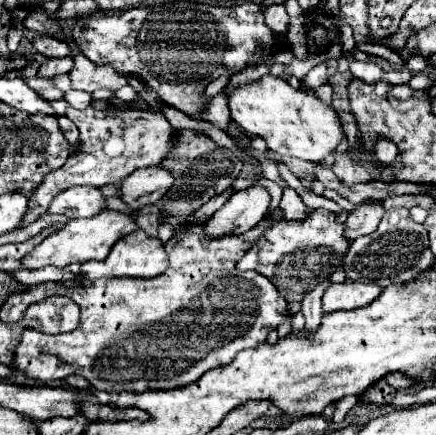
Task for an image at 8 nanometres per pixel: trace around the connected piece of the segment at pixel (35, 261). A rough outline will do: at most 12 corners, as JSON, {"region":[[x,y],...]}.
{"region":[[103,210],[69,220],[23,268],[103,260],[139,230],[131,214]]}

